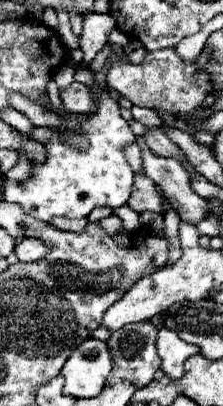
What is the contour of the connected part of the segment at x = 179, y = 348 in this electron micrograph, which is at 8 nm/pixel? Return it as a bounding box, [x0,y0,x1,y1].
[157,329,199,379]

